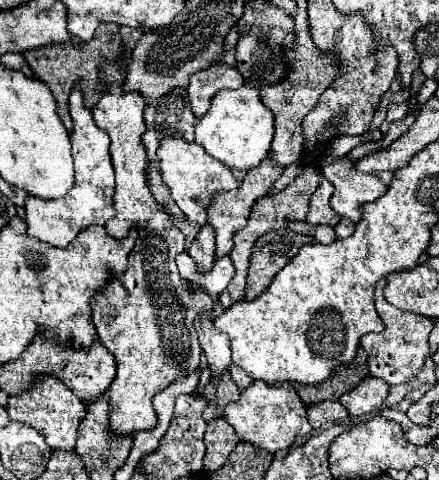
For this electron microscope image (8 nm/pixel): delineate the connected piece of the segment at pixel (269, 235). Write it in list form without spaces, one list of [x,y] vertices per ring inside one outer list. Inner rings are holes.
[[[288,228],[270,230],[256,240],[250,254],[248,268],[248,284],[246,284],[246,300],[254,300],[262,294],[272,278],[294,258],[300,246],[314,242],[312,236],[292,232]]]

